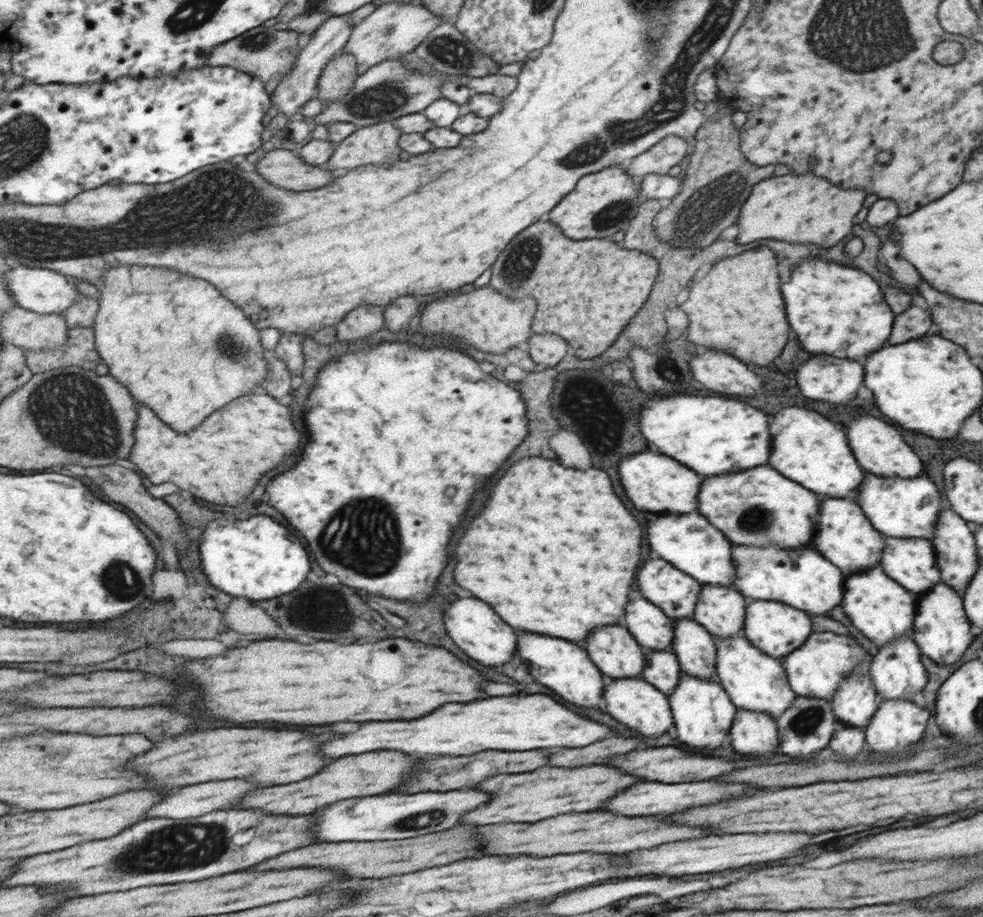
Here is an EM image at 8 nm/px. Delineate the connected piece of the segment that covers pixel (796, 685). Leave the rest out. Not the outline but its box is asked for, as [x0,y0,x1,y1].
[782,632,870,701]

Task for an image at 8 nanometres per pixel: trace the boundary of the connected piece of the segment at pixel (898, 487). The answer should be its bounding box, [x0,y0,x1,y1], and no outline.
[856,473,940,540]

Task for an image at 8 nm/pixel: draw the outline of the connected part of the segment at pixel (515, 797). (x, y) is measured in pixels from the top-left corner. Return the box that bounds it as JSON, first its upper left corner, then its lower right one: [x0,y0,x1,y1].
[460,766,640,824]

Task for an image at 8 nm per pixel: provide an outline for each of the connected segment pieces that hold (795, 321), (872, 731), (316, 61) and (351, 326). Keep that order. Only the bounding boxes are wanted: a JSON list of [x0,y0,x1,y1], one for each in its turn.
[[784,260,895,360],[865,700,929,754],[272,15,352,119],[338,306,385,343]]

